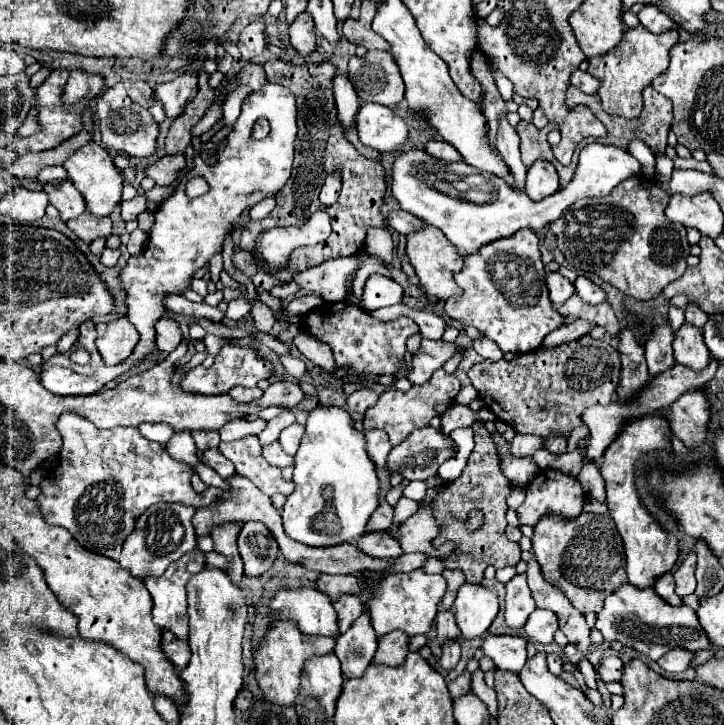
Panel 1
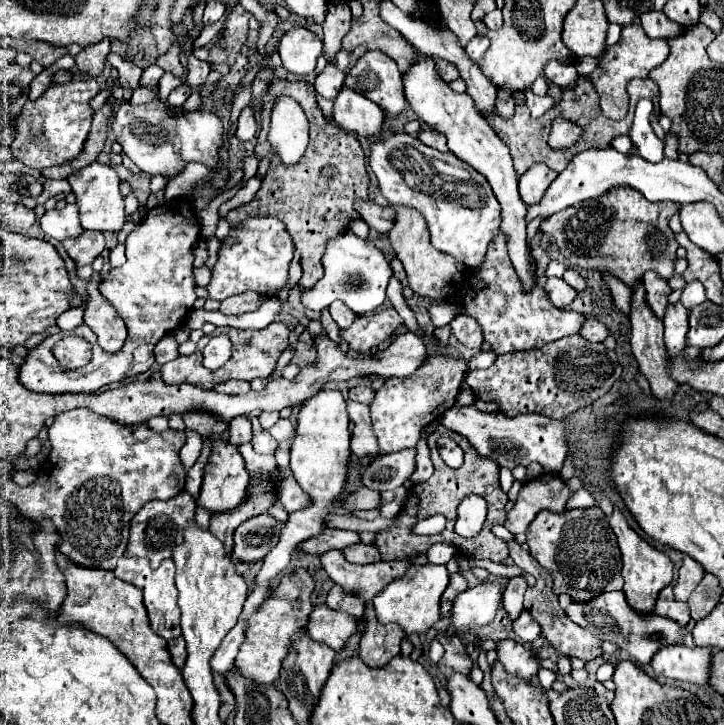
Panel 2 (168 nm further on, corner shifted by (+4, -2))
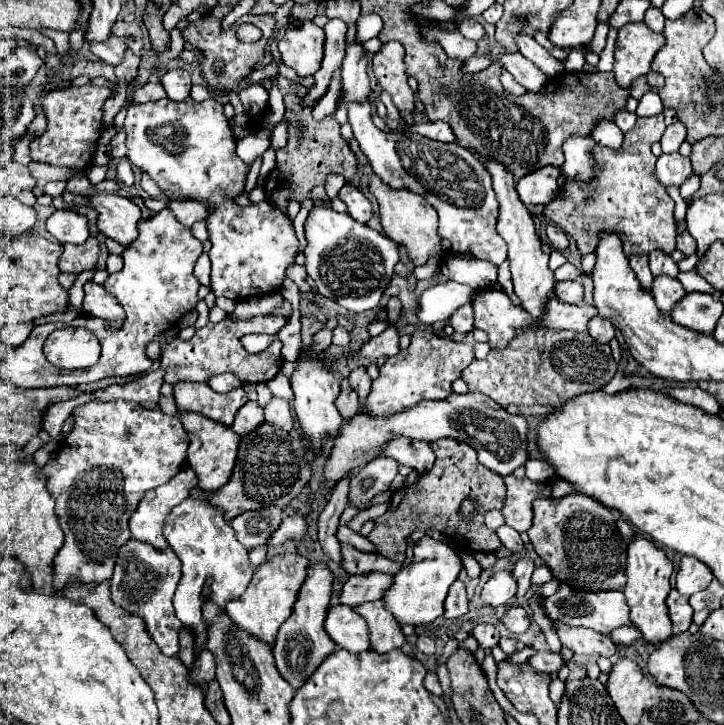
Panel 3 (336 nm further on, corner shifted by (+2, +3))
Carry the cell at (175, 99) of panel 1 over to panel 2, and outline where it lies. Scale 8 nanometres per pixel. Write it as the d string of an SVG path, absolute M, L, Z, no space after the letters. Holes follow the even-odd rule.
M181 84L181 86L177 86L177 88L171 90L171 94L167 98L167 104L171 108L181 108L185 104L185 100L189 98L189 94L191 94L191 88L187 84Z

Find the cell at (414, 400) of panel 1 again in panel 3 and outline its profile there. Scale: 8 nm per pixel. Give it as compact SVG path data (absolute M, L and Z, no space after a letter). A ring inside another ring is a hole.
M417 329L411 335L411 345L389 357L383 367L379 367L379 377L371 385L371 393L365 407L371 415L393 415L405 407L413 407L423 399L445 399L451 393L451 383L459 379L461 371L473 361L473 345L457 343L447 337L429 333L427 329Z

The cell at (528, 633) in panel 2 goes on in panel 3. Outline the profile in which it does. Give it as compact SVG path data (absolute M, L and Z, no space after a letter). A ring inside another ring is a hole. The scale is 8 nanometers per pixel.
M515 605L515 607L509 607L503 617L501 617L501 623L511 631L511 633L525 633L529 629L529 613L527 609Z

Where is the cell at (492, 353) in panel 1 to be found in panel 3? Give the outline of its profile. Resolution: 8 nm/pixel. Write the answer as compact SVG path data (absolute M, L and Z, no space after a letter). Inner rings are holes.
M463 305L459 307L451 317L449 317L449 325L455 329L455 331L461 331L461 333L469 333L473 331L473 309L471 305Z

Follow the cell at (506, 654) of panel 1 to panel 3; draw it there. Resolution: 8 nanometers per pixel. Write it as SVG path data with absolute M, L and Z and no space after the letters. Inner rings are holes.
M537 651L527 663L541 673L553 673L567 665L565 659L561 657L561 653L553 653L553 651Z

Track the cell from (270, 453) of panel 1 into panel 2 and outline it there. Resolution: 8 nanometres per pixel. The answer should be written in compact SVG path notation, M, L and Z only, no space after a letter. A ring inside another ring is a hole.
M267 430L253 432L251 444L253 444L255 452L259 452L259 454L275 454L277 452L277 442L271 438L271 434Z

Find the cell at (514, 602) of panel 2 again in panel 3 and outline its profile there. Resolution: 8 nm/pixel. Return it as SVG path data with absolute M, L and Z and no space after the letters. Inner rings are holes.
M519 559L515 563L515 567L513 567L513 577L515 577L517 585L519 585L519 589L517 589L517 597L519 599L531 587L531 573L533 573L533 569L535 569L535 563L531 559Z

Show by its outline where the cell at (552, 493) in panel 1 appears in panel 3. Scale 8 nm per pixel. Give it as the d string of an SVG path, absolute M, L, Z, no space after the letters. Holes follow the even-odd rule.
M513 475L505 477L505 485L507 485L507 495L505 495L505 503L501 509L505 523L519 533L529 531L531 521L533 521L531 503L537 497L551 497L549 485L547 483L535 483L527 477L517 479Z

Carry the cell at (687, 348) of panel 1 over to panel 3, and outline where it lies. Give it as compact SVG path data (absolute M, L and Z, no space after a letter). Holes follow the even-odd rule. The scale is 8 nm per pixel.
M657 275L653 279L653 287L651 293L655 297L657 307L663 313L671 313L671 309L675 307L677 301L681 301L681 297L685 295L683 285L679 283L679 279L669 279L667 275Z

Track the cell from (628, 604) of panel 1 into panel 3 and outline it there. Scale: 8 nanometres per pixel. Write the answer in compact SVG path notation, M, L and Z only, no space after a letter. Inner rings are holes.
M567 583L559 585L559 589L545 597L543 603L545 617L553 623L569 623L571 627L587 627L597 633L611 633L621 625L631 625L629 621L629 607L625 605L625 597L621 591L605 591L605 593L585 593L573 591Z

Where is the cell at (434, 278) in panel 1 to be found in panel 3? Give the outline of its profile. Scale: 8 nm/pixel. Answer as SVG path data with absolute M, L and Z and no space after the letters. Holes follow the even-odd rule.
M375 173L369 177L367 185L379 203L379 215L385 235L391 237L395 243L401 243L415 265L423 265L431 257L431 253L445 253L443 241L437 235L437 211L433 211L433 207L429 207L429 203L421 199L421 195L413 195L413 191L409 189L391 189Z

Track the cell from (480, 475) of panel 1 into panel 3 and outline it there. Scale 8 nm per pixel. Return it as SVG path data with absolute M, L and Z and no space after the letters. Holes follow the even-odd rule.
M439 439L431 445L431 449L437 455L433 469L421 475L417 485L403 487L393 493L387 513L375 519L375 527L369 533L369 541L377 547L381 555L399 563L405 561L405 549L407 549L405 537L409 537L417 529L425 529L425 531L437 529L443 535L459 539L465 543L465 551L469 553L479 553L479 551L491 553L497 547L501 547L497 533L485 527L483 515L491 509L503 507L503 501L505 501L503 477L483 467L477 461L475 449L469 447L467 443L461 443L455 439ZM469 497L473 497L477 509L473 517L465 519L459 509L461 509L461 501Z

